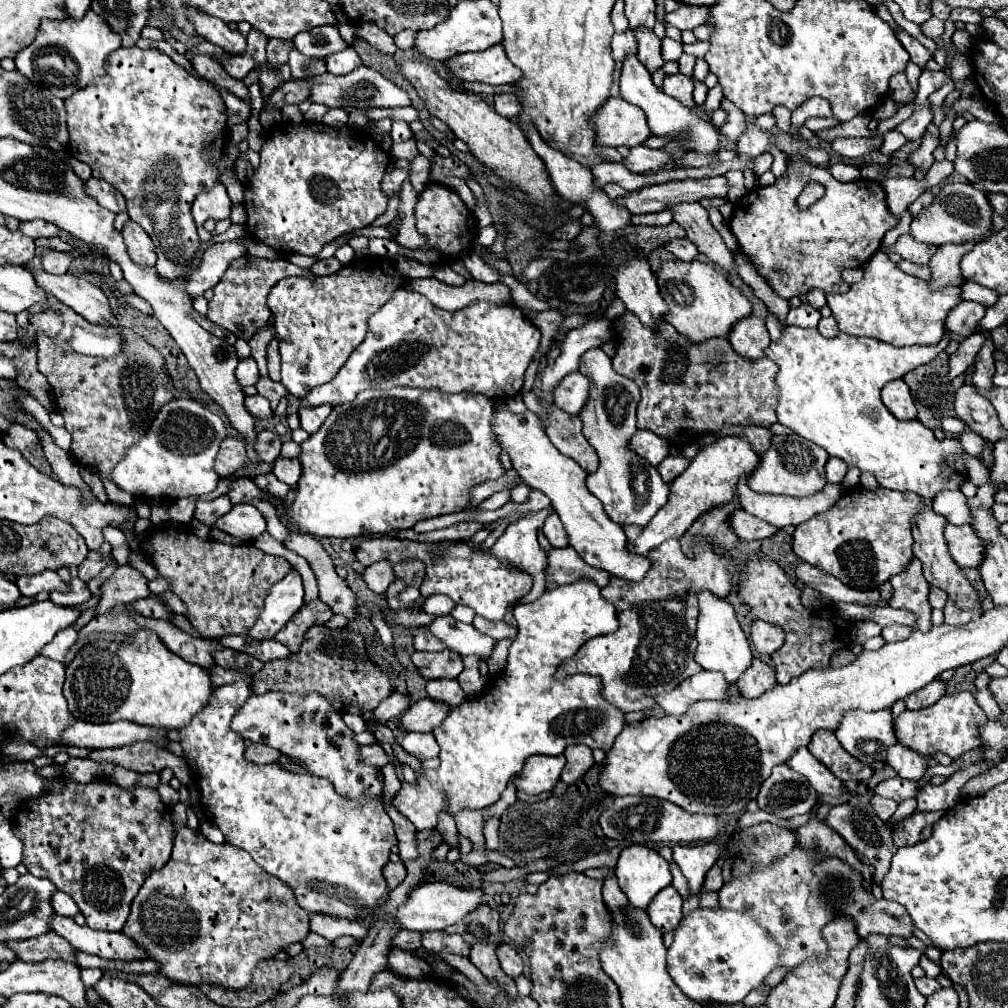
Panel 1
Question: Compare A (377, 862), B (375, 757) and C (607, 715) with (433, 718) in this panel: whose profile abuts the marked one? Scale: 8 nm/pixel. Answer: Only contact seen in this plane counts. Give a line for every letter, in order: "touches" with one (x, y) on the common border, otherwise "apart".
A: apart
B: apart
C: touches (442, 721)

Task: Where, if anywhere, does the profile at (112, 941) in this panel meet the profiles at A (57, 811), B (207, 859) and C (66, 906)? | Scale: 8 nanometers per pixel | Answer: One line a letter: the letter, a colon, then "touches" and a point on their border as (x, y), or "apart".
A: touches (102, 929)
B: touches (135, 943)
C: touches (62, 915)

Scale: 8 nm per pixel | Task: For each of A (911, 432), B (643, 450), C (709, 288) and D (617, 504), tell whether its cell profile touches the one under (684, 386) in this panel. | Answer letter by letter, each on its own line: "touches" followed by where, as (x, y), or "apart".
A: touches (775, 385)
B: touches (657, 435)
C: touches (688, 337)
D: touches (634, 383)

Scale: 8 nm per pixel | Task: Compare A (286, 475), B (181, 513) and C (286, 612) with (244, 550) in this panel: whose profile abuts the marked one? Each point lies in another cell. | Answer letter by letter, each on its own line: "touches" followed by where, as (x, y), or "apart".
A: apart
B: touches (179, 523)
C: touches (264, 600)

